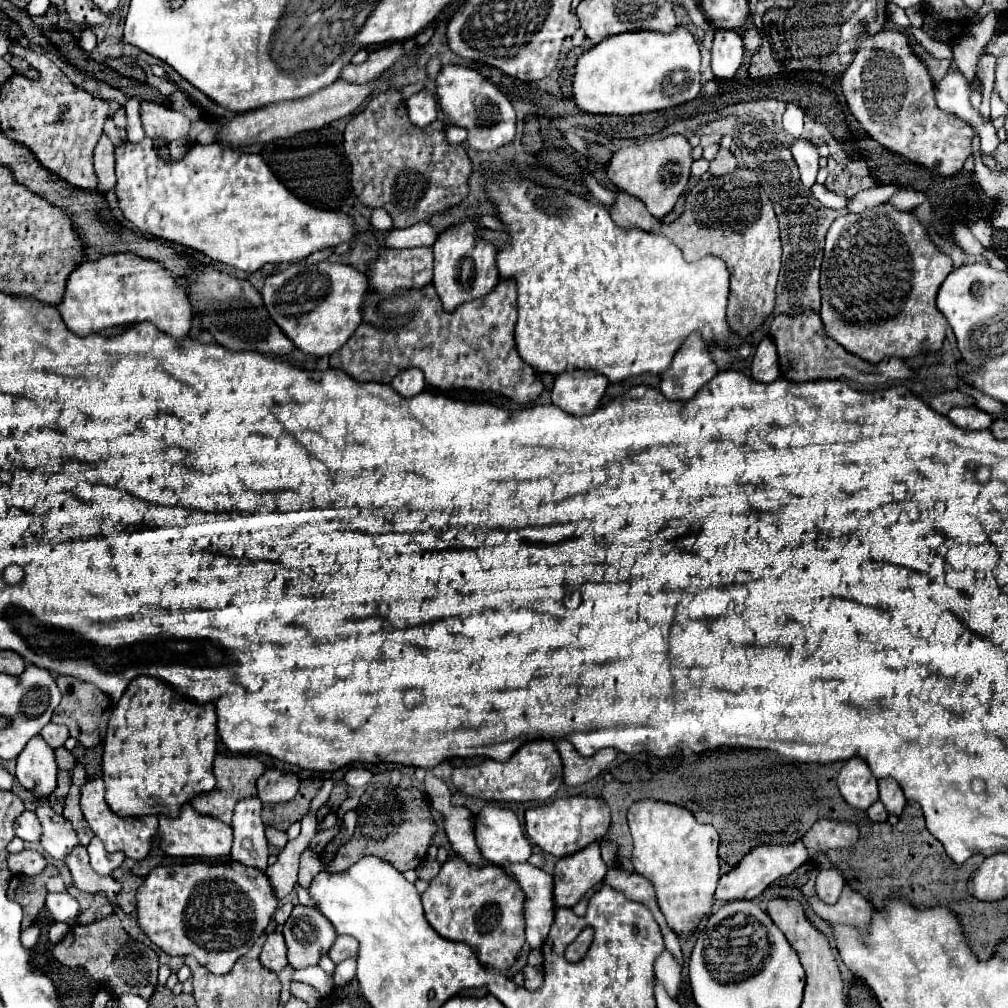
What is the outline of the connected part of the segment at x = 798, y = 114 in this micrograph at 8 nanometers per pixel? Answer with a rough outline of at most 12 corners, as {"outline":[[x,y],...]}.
{"outline":[[788,104],[784,112],[784,130],[794,138],[802,134],[804,110]]}

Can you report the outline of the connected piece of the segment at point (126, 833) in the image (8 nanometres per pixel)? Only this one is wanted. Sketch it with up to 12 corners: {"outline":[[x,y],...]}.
{"outline":[[88,778],[80,808],[108,852],[142,860],[158,816],[118,816],[102,778]]}

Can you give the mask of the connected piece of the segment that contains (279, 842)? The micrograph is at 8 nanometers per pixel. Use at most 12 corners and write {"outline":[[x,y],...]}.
{"outline":[[267,826],[265,834],[276,850],[284,850],[288,838],[284,831]]}

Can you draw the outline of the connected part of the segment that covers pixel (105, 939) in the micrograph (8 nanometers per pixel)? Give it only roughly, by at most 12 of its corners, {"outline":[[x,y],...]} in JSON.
{"outline":[[116,914],[72,926],[54,946],[64,966],[150,998],[158,954]]}

